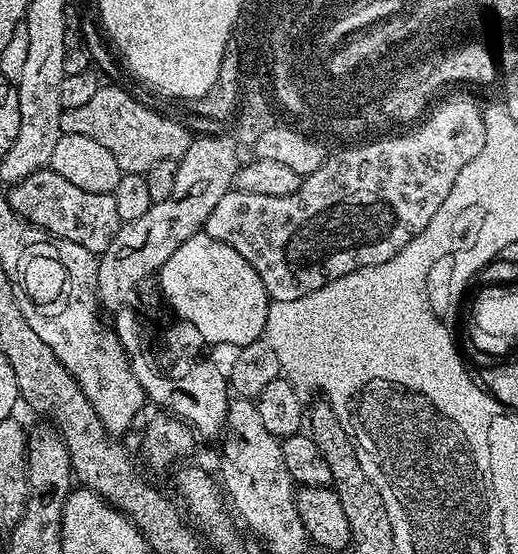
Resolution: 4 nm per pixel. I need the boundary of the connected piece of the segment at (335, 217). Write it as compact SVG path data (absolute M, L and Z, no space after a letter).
M464 95L456 105L446 106L440 113L437 113L437 116L433 117L433 121L413 137L387 141L385 144L373 145L373 148L360 149L357 152L350 152L345 148L336 150L325 158L323 167L319 167L319 171L304 174L300 187L289 195L251 195L251 191L243 191L236 187L230 189L227 195L223 195L223 199L219 199L215 211L211 211L211 215L207 215L207 223L203 232L227 243L227 247L235 247L235 251L239 251L239 255L243 255L243 259L247 259L247 263L251 263L255 267L259 279L263 279L263 287L273 301L303 299L303 295L311 295L343 275L354 273L363 267L385 263L387 259L394 257L404 245L411 243L411 239L415 239L415 235L419 235L419 231L423 231L423 227L427 227L427 223L431 223L435 211L439 211L439 207L443 207L443 199L447 199L447 195L451 195L451 187L455 187L455 179L459 179L459 171L463 171L463 167L467 167L467 163L471 163L471 159L475 159L475 155L478 155L478 149L481 148L481 136L484 134L485 114L482 106L477 106L468 96Z

